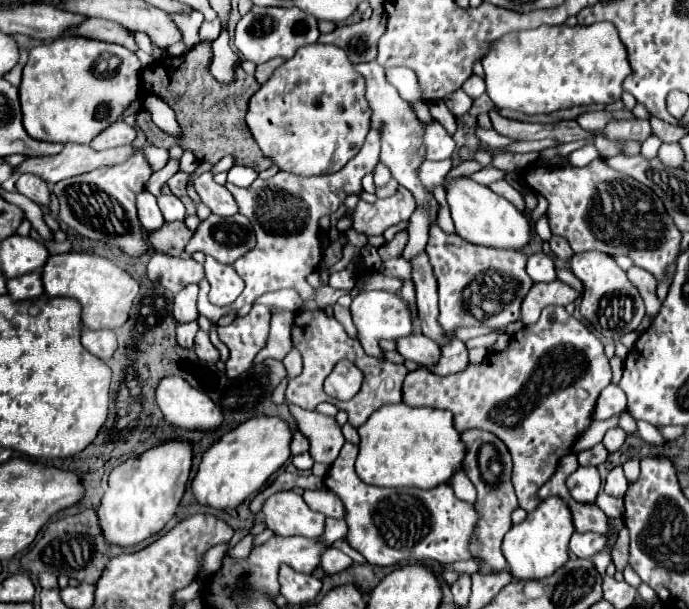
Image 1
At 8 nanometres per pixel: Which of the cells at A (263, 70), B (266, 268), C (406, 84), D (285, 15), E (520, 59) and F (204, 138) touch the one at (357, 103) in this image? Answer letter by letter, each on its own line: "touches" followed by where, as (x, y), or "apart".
A: touches (274, 72)
B: touches (331, 171)
C: apart
D: touches (301, 47)
E: apart
F: touches (252, 132)

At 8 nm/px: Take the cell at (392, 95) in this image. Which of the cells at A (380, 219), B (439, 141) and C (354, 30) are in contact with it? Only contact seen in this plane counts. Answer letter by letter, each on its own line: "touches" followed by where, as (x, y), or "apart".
A: touches (411, 192)
B: touches (423, 135)
C: touches (365, 62)

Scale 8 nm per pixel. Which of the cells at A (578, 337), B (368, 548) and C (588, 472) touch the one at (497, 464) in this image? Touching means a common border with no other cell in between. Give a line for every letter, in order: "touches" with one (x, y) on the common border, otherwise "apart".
A: touches (508, 451)
B: touches (471, 531)
C: apart

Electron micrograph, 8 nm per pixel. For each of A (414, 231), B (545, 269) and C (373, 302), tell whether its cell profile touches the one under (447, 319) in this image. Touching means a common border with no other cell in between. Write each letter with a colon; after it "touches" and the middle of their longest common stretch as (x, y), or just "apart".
A: touches (428, 237)
B: touches (526, 270)
C: apart

